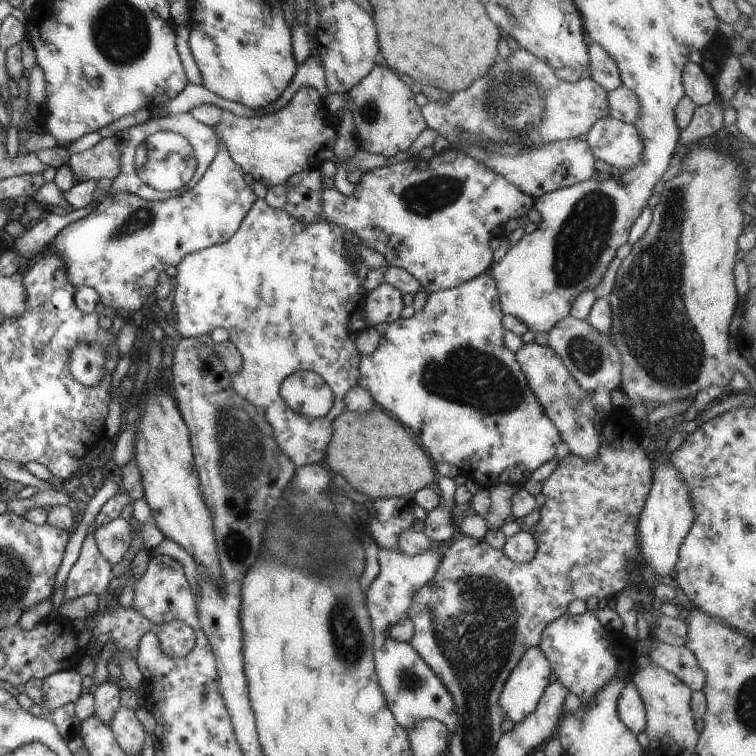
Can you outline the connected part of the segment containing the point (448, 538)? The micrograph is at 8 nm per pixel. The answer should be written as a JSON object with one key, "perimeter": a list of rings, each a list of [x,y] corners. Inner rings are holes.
{"perimeter":[[[440,476],[437,480],[437,488],[441,491],[440,504],[433,508],[425,518],[423,533],[429,541],[438,542],[439,544],[449,544],[455,537],[455,527],[452,526],[451,520],[452,508],[454,506],[454,491],[456,486],[454,480],[445,476]]]}

